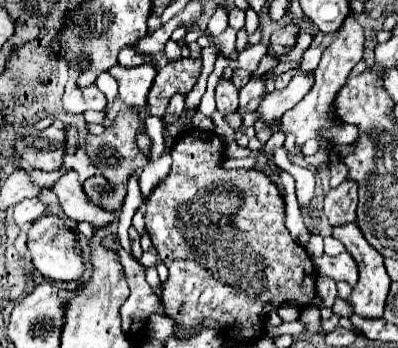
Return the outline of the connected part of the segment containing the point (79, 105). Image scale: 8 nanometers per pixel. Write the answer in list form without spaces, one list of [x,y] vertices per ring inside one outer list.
[[[70,69],[70,79],[66,83],[66,93],[64,93],[64,111],[66,113],[84,113],[88,109],[94,111],[102,111],[106,107],[106,95],[96,87],[96,85],[88,85],[88,87],[76,87],[76,77],[78,77],[78,69]]]

